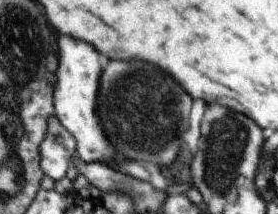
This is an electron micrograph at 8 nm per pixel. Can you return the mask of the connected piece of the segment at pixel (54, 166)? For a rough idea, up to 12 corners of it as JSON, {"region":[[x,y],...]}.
{"region":[[49,120],[41,167],[54,181],[68,176],[76,139]]}

